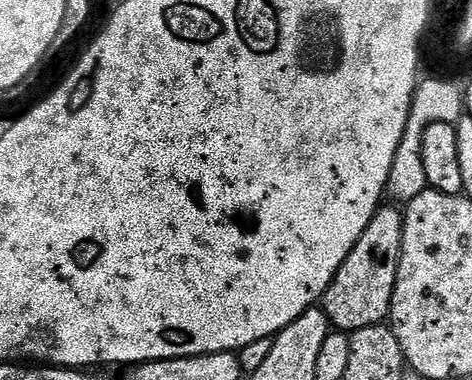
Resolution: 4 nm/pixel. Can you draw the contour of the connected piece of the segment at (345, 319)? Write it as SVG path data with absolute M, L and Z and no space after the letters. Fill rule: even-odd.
M399 208L376 210L372 222L334 275L322 298L324 314L337 330L350 335L355 329L381 324L391 314L403 234L404 219Z

